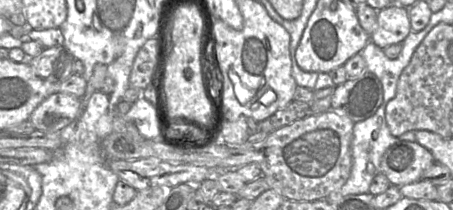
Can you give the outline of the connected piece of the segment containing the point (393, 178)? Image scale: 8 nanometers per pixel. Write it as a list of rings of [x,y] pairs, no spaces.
[[[402,141],[389,147],[381,158],[381,172],[386,175],[391,185],[402,186],[422,179],[422,175],[435,163],[429,150],[416,141]]]

